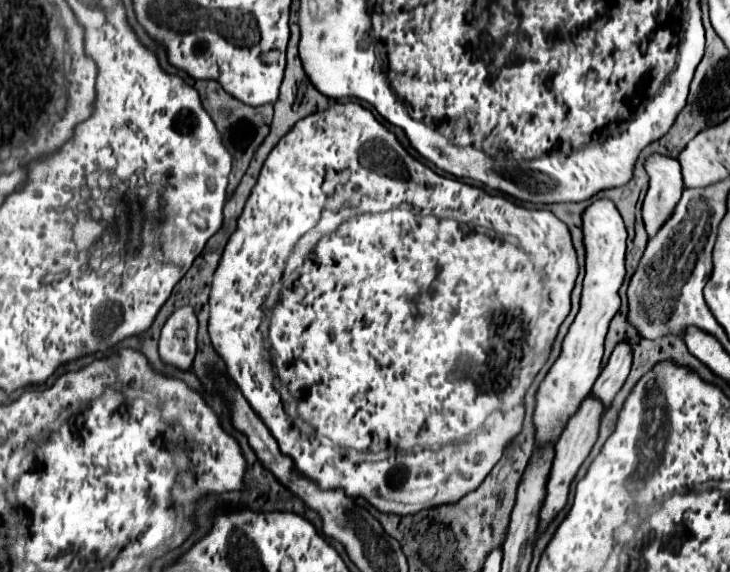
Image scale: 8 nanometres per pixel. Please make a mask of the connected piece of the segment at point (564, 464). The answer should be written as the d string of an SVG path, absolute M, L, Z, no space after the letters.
M590 395L582 401L578 413L568 421L562 437L558 439L558 443L554 445L554 461L552 461L552 469L548 475L548 483L546 483L546 497L540 509L540 521L538 521L538 535L544 533L548 529L548 525L556 519L556 515L566 507L568 503L568 493L570 493L570 483L576 477L580 465L584 463L584 459L590 455L592 445L598 439L598 425L600 425L600 417L602 417L604 407L600 405L598 399L590 399Z

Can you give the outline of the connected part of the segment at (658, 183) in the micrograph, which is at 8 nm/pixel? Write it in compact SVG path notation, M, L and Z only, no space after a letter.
M660 153L650 155L644 167L648 171L650 185L642 205L642 219L648 235L652 237L672 215L682 195L682 173L678 159Z

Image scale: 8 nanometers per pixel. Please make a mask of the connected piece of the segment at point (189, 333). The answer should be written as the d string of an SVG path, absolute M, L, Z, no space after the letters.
M186 305L176 309L160 335L160 357L162 361L188 369L196 357L196 335L198 335L198 317L194 307Z

